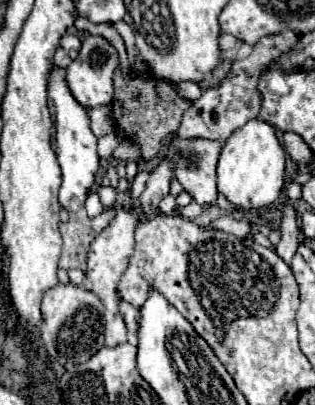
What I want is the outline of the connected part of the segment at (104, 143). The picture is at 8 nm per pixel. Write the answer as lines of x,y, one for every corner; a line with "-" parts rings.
106,134
106,136
102,136
100,140
98,140
98,156
100,158
110,158
112,156
112,152
114,152
114,148
122,142
122,138
124,136
112,136
112,134

